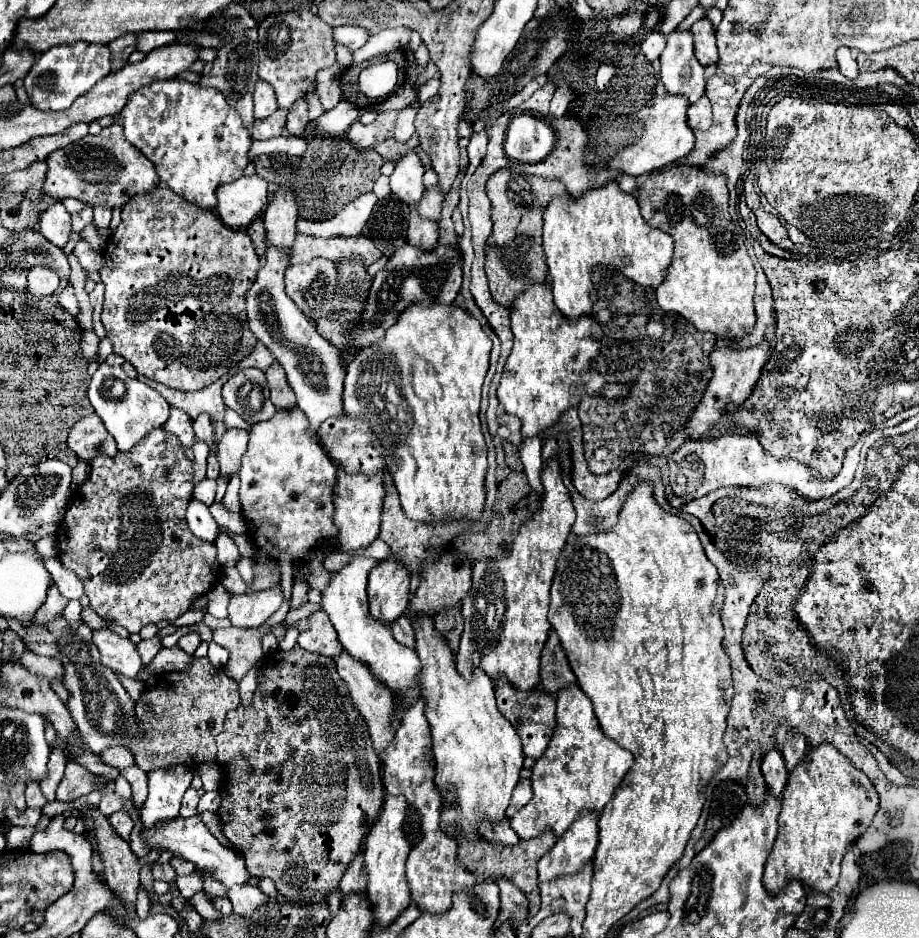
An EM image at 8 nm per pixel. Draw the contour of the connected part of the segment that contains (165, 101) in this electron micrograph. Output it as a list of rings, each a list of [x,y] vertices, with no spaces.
[[[183,78],[155,80],[153,84],[147,84],[129,94],[129,100],[119,118],[125,128],[125,138],[155,164],[159,180],[165,182],[175,194],[181,194],[183,198],[205,210],[213,210],[217,204],[215,188],[223,182],[241,178],[249,164],[249,148],[253,144],[253,138],[249,136],[239,112],[217,88],[205,88]]]

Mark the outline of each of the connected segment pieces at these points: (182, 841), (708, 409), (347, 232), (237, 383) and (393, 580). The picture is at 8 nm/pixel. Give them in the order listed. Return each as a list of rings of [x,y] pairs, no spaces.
[[[199,814],[191,816],[191,818],[179,816],[175,820],[165,820],[161,826],[143,828],[141,838],[147,842],[147,846],[151,850],[171,850],[173,856],[179,856],[179,858],[193,862],[199,870],[209,870],[227,888],[233,884],[245,884],[249,880],[249,872],[245,868],[243,856],[239,856],[239,852],[235,852],[231,848],[221,846],[217,842],[217,838],[207,830],[207,826],[199,820]]]
[[[763,340],[763,342],[759,342],[759,344],[751,346],[751,348],[739,348],[733,342],[729,342],[729,344],[725,344],[721,348],[715,348],[711,352],[709,360],[711,360],[711,366],[713,366],[713,378],[711,378],[711,382],[707,386],[707,392],[703,394],[703,400],[701,400],[699,408],[695,408],[693,418],[689,420],[689,424],[685,428],[687,434],[693,440],[701,438],[707,430],[711,430],[713,426],[717,426],[721,422],[725,404],[735,404],[735,402],[741,404],[751,394],[751,388],[759,380],[761,370],[763,370],[763,366],[767,364],[767,360],[771,356],[771,350],[773,350],[771,342]]]
[[[367,192],[365,196],[359,196],[351,204],[343,208],[341,214],[335,218],[313,222],[313,220],[297,220],[297,234],[311,234],[311,236],[355,236],[365,230],[365,224],[373,212],[373,206],[377,202],[377,196],[373,192]]]
[[[255,368],[237,370],[223,384],[223,402],[249,424],[269,420],[275,414],[265,374]]]
[[[395,556],[379,562],[369,574],[367,594],[371,616],[391,626],[409,606],[409,572]]]

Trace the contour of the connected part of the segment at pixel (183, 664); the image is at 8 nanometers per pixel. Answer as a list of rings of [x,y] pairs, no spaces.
[[[177,646],[173,648],[161,648],[161,652],[155,656],[155,660],[147,667],[143,667],[135,680],[141,681],[141,674],[145,669],[155,674],[165,674],[165,672],[187,672],[191,668],[193,656],[187,656],[185,652],[179,652]]]

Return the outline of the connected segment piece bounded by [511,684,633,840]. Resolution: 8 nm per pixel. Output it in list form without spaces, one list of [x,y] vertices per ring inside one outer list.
[[[567,684],[557,692],[557,724],[551,742],[531,770],[533,798],[511,818],[511,828],[525,840],[539,836],[545,828],[561,836],[579,812],[601,812],[631,766],[631,752],[603,734],[585,692],[577,684]]]

